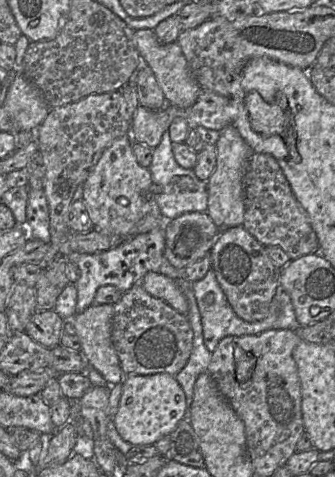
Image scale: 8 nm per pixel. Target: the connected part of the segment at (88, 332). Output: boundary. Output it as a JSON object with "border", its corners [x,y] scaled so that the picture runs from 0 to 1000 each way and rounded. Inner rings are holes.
{"border":[[[278,637],[248,654],[227,656],[209,671],[194,671],[194,673],[212,673],[227,694],[227,700],[242,721],[239,738],[248,744],[254,757],[266,767],[281,769],[304,786],[304,790],[313,795],[313,799],[325,809],[364,803],[370,795],[370,782],[361,771],[343,730],[337,725],[334,704],[331,704],[337,654],[340,654],[337,637],[307,637],[307,639]]]}

